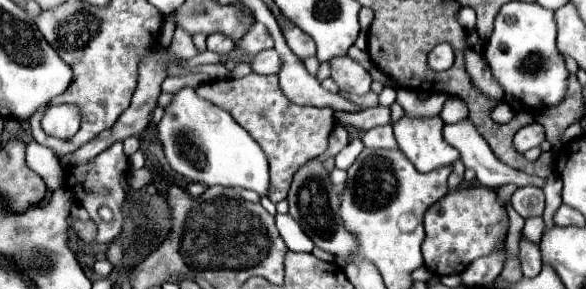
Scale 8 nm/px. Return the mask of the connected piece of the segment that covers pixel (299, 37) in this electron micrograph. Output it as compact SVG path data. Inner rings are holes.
M279 20L279 28L281 28L281 32L283 32L283 36L285 36L287 44L289 44L289 48L301 60L307 58L307 56L315 56L315 44L313 44L313 40L303 30L299 30L293 24L285 24L283 20Z

